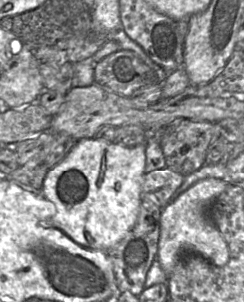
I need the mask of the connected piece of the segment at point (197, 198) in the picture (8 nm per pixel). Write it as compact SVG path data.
M205 178L162 209L157 259L167 276L186 253L200 255L217 267L224 267L228 263L228 245L209 214L210 207L228 185L221 179Z

